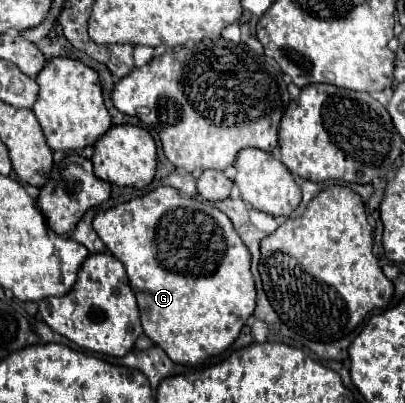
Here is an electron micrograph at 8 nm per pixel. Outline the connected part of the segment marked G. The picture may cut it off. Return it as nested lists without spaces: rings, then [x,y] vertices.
[[[155,187],[153,191],[149,191],[143,197],[137,197],[133,201],[129,201],[129,203],[123,203],[123,205],[117,205],[117,207],[97,213],[97,217],[93,219],[93,229],[97,231],[97,235],[101,237],[101,241],[107,245],[107,249],[125,265],[127,277],[129,277],[131,287],[135,289],[135,295],[137,295],[137,303],[139,303],[139,311],[141,311],[141,323],[143,323],[145,335],[156,346],[163,349],[169,355],[171,361],[181,363],[181,365],[203,365],[207,359],[221,355],[239,337],[239,333],[245,327],[247,319],[253,315],[255,301],[257,301],[257,291],[255,291],[255,281],[253,281],[253,275],[251,275],[251,253],[249,253],[247,245],[243,243],[243,239],[233,229],[231,219],[223,211],[219,211],[217,207],[213,207],[209,201],[183,197],[173,187]]]

